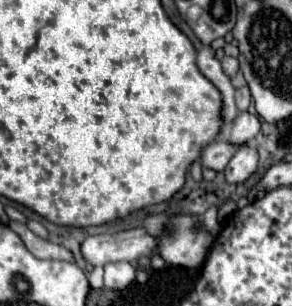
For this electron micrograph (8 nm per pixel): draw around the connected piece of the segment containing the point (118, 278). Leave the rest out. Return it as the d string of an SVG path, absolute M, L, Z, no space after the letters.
M116 261L104 265L104 287L106 289L126 289L134 281L134 267L128 261Z

